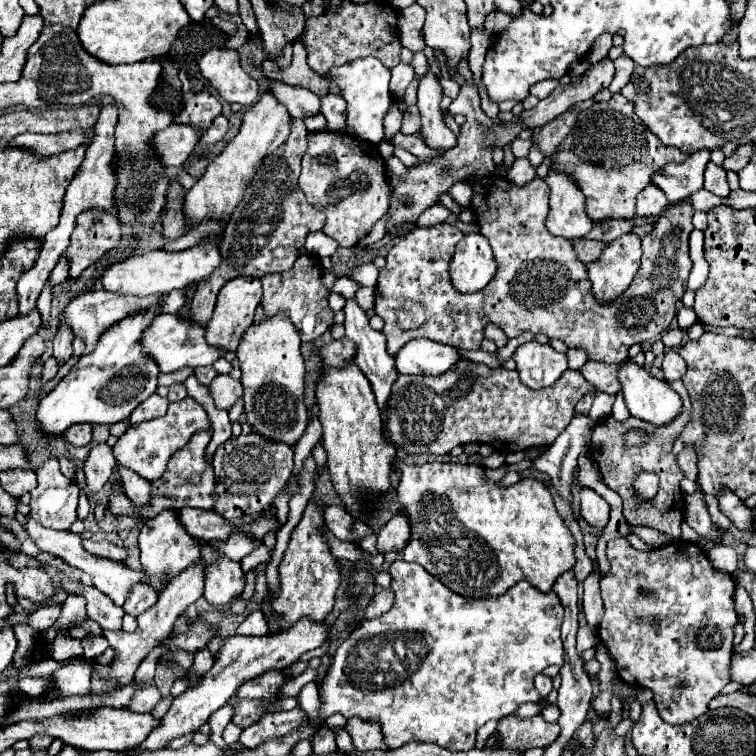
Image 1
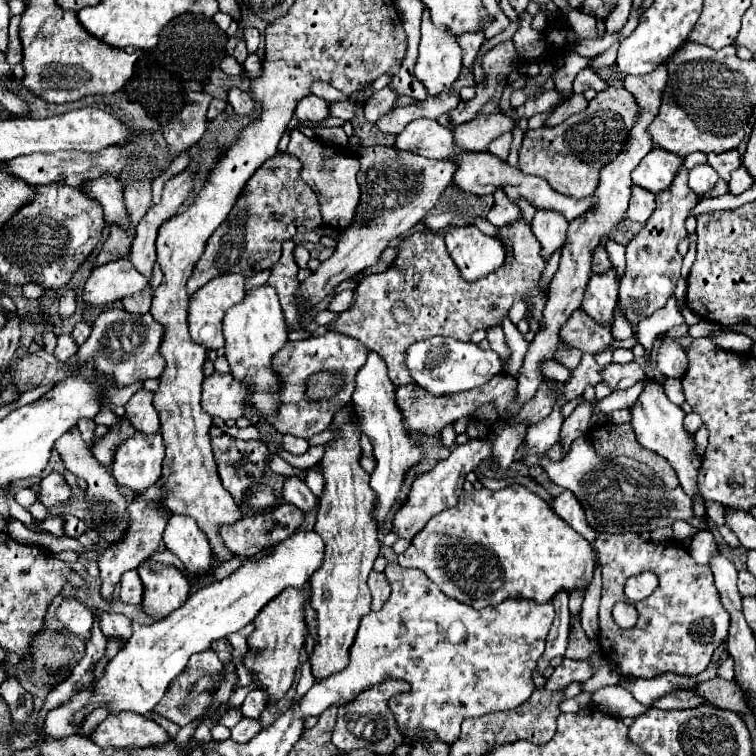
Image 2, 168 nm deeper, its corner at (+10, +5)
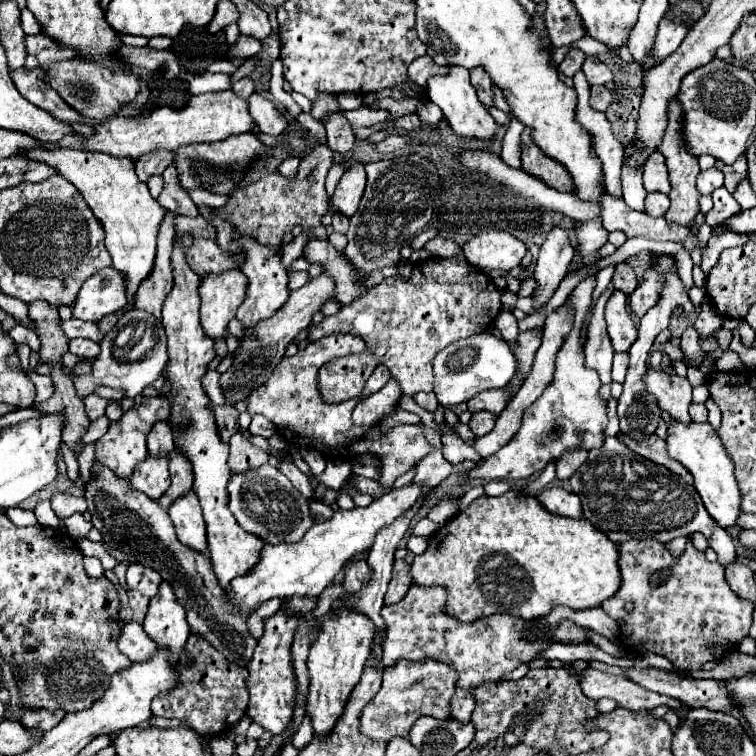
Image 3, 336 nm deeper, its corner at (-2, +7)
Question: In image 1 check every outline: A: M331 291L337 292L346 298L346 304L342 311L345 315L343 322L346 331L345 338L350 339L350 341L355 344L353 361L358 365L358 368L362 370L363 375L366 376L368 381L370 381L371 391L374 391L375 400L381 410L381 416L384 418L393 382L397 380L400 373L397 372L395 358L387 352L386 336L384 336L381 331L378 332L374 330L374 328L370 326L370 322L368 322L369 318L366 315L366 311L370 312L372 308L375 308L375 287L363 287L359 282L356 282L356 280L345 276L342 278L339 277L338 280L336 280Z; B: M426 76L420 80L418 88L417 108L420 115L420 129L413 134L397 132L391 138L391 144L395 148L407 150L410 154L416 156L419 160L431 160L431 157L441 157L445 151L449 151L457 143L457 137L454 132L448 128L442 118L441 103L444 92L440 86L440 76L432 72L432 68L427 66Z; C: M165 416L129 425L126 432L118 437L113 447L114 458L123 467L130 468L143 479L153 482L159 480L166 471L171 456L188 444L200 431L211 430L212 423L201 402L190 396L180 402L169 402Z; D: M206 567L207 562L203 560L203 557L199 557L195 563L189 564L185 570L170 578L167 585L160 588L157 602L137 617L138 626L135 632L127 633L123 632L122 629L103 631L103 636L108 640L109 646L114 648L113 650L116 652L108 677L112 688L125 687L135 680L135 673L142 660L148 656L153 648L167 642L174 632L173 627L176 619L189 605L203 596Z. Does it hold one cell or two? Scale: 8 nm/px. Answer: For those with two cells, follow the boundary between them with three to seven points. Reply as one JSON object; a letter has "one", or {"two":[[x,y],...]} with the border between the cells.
{"A":{"two":[[363,287],[355,295],[357,302],[367,310]]},"B":{"two":[[419,130],[429,146],[443,152]]},"C":"one","D":"one"}

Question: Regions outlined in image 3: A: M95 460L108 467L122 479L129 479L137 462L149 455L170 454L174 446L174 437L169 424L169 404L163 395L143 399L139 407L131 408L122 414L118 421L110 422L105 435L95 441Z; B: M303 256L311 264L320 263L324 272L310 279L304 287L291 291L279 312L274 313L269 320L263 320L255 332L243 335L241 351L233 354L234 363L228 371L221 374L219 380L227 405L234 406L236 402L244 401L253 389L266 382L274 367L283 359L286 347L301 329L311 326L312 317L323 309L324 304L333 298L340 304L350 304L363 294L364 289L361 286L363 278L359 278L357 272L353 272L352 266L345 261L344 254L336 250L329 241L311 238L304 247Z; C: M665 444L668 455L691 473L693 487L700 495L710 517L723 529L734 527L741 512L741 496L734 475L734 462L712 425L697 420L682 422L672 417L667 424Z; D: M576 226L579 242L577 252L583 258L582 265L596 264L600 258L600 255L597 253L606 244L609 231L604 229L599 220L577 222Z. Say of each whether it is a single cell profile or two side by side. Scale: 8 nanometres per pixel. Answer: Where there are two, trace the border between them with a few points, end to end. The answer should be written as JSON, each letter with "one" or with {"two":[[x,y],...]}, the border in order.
{"A":{"two":[[168,420],[160,419],[147,434],[146,447],[149,454]]},"B":{"two":[[324,270],[335,283],[336,289],[333,297]]},"C":"one","D":"one"}

